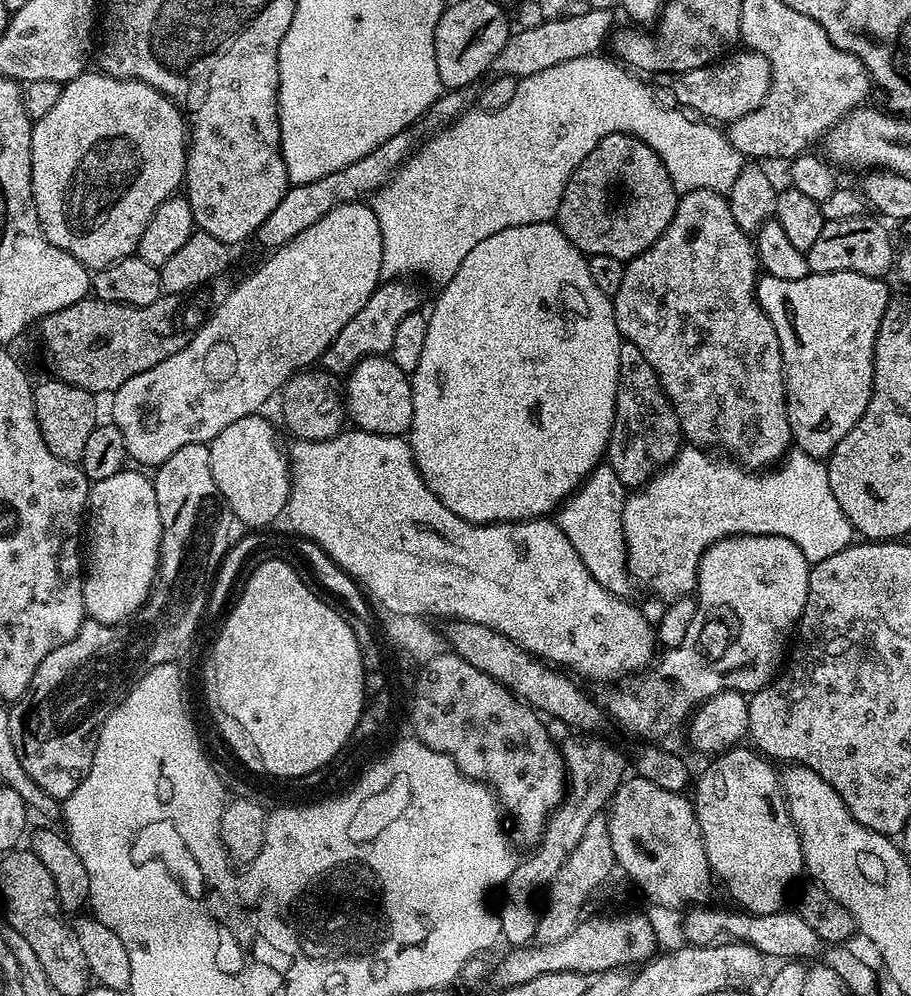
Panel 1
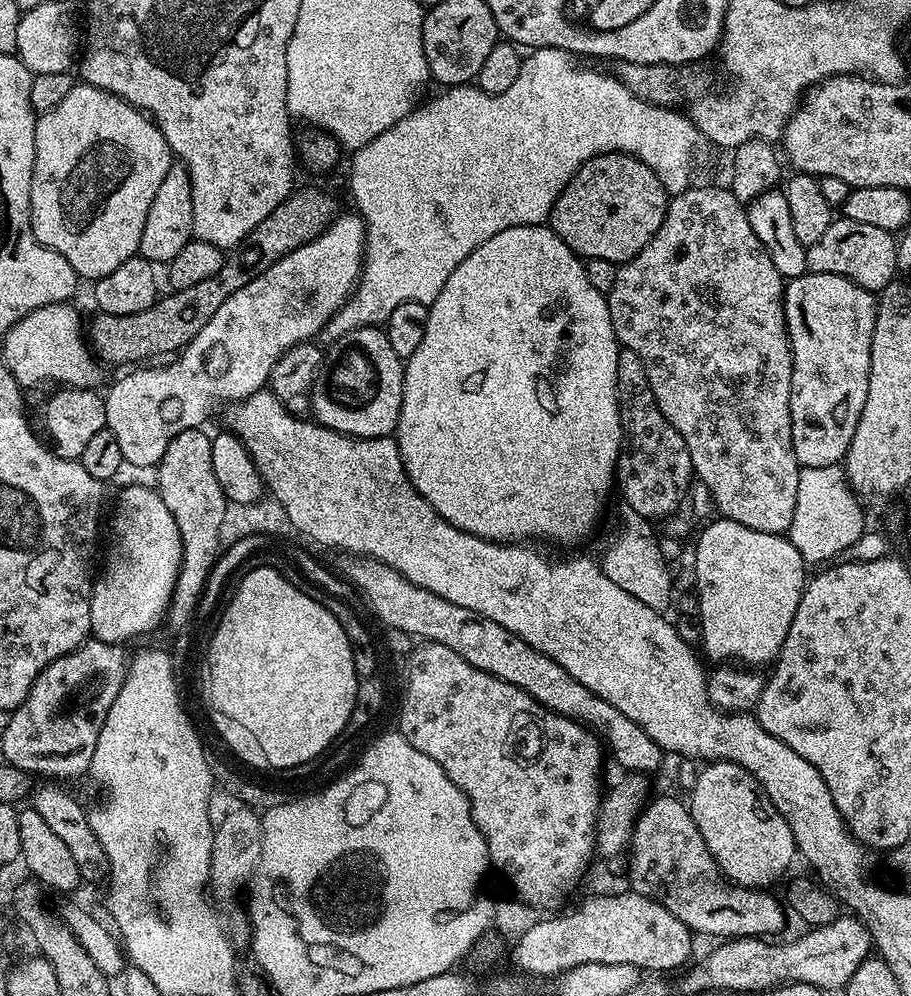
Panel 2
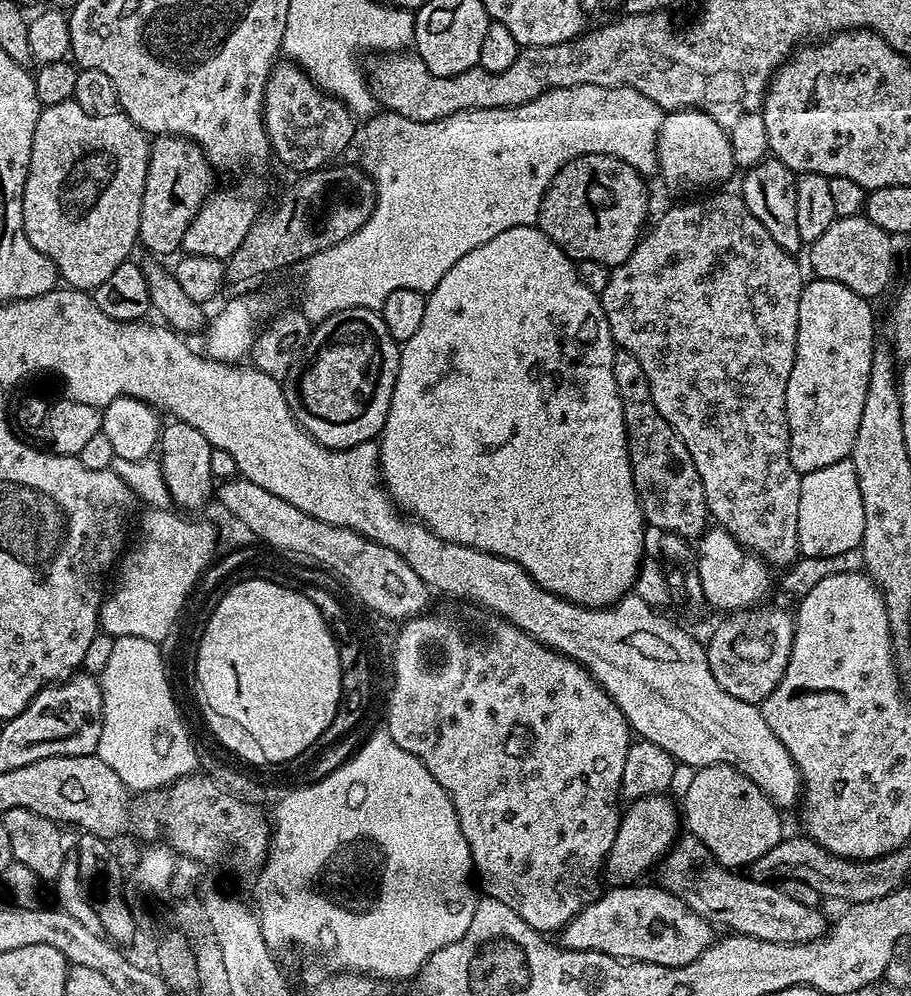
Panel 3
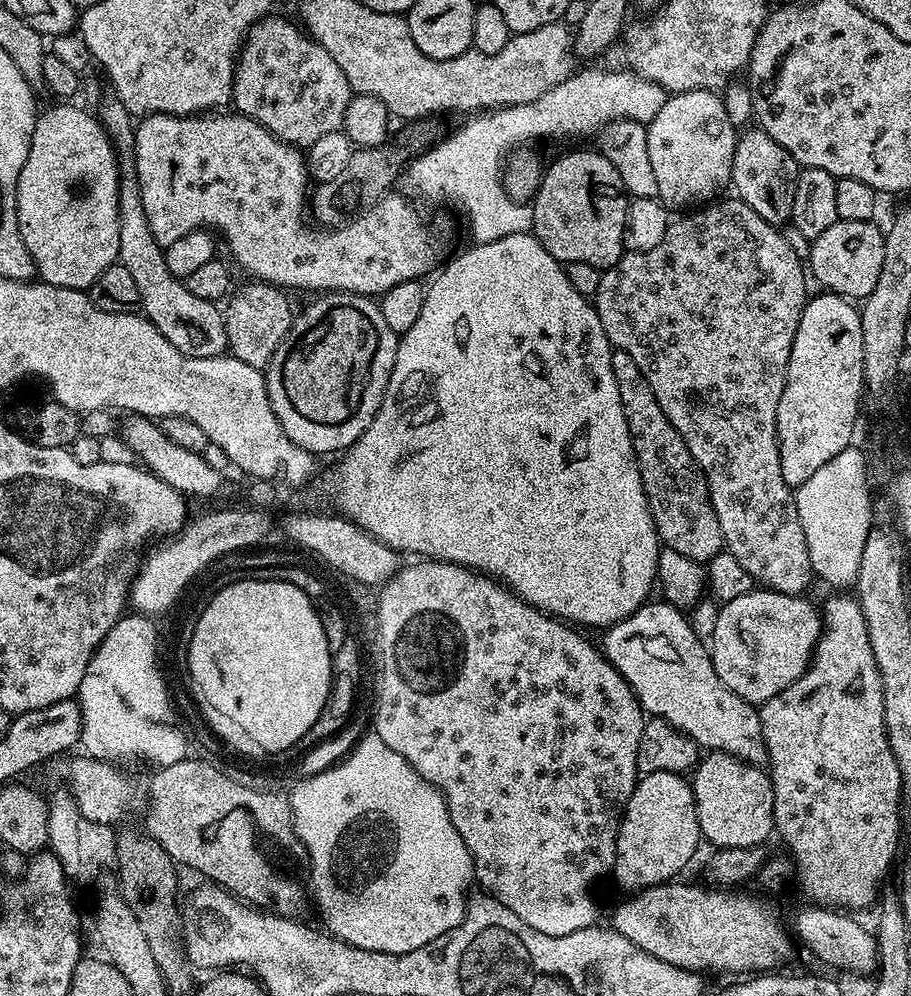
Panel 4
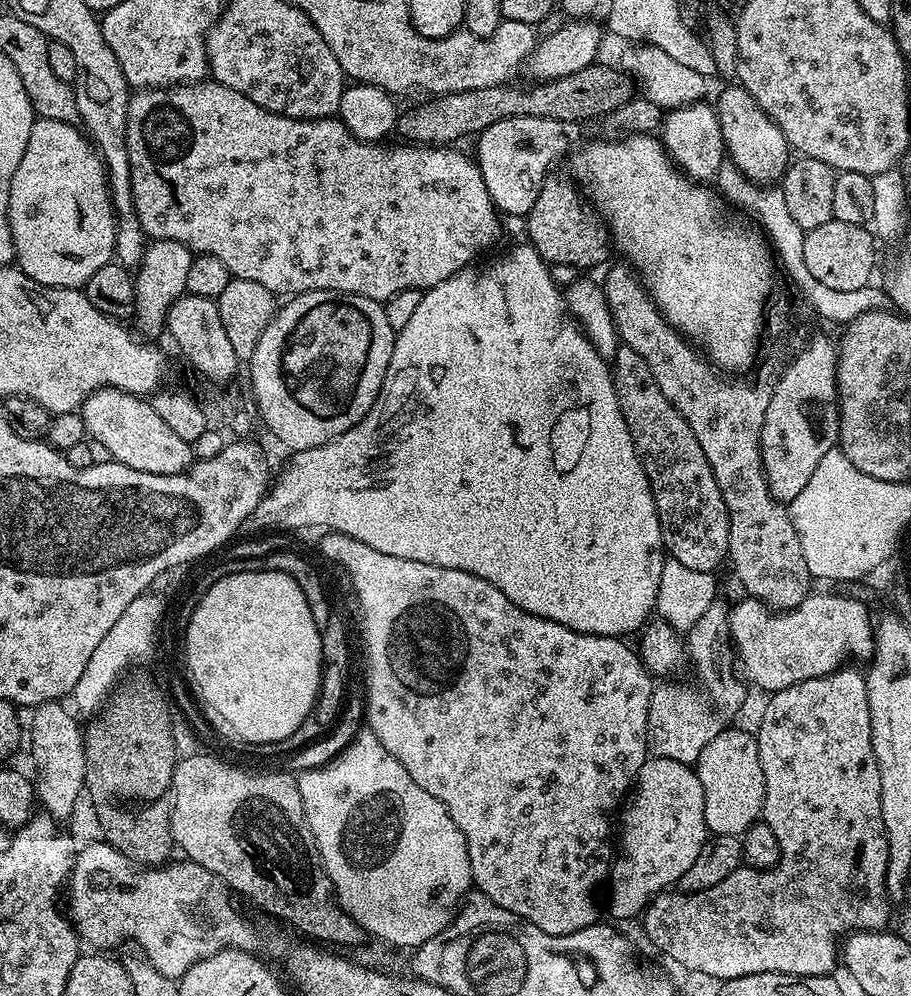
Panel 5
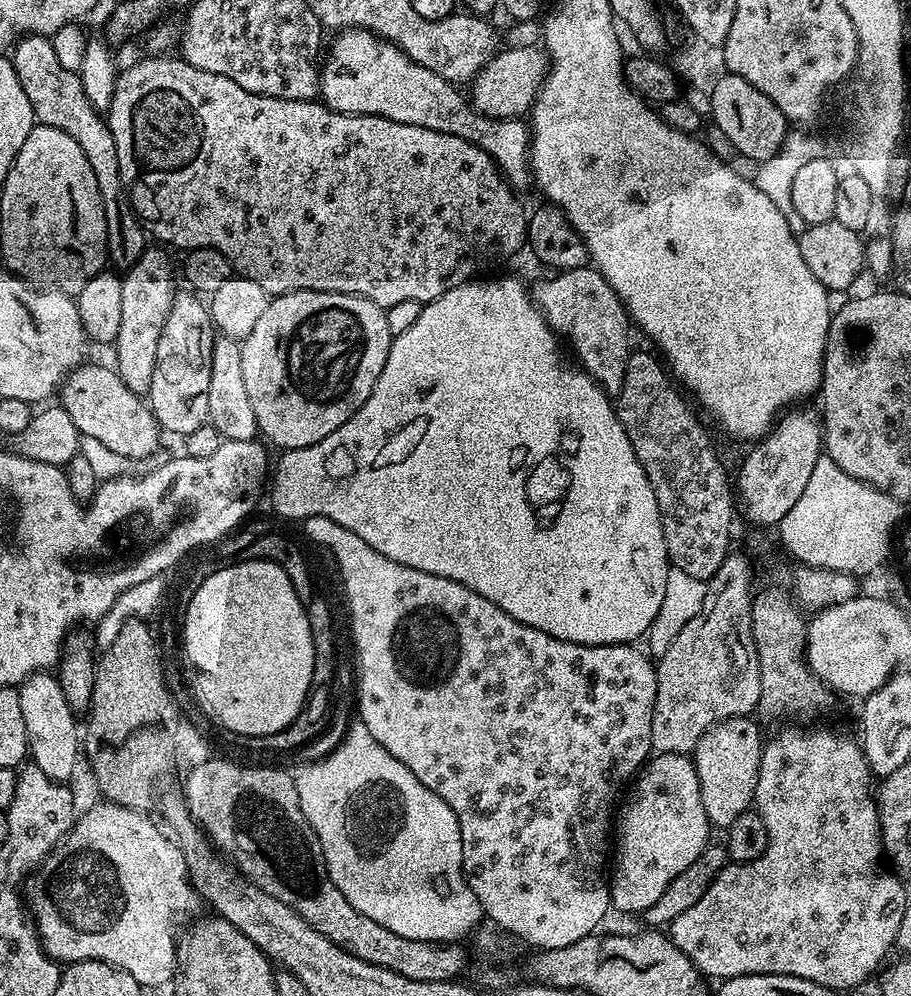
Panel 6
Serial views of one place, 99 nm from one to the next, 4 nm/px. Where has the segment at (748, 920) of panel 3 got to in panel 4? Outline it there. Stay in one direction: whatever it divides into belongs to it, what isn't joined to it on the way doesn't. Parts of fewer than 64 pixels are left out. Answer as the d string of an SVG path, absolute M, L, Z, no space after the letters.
M827 906L804 907L808 908L802 909L792 920L791 931L799 943L801 940L824 964L836 968L853 968L856 972L869 972L869 974L877 971L880 951L876 945L876 937L852 917L855 915Z

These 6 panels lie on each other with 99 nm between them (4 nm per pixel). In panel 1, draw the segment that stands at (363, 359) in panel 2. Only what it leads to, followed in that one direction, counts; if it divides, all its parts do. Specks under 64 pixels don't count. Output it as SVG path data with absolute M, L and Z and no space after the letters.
M387 355L359 360L346 376L346 412L361 432L404 436L412 426L414 402L409 373L398 370Z

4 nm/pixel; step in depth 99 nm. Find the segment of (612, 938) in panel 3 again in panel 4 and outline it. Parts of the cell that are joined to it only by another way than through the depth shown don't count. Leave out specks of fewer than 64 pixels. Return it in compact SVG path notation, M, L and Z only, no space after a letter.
M680 883L656 884L635 893L628 899L632 901L622 901L612 912L611 927L646 954L701 974L764 974L779 969L776 967L791 954L793 937L786 928L784 933L762 901L747 896L744 890L713 890Z

